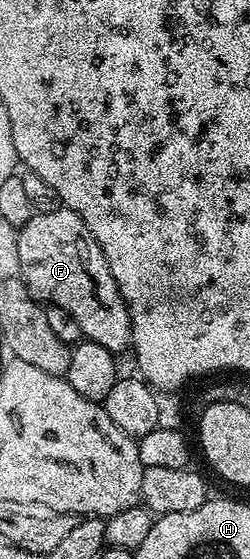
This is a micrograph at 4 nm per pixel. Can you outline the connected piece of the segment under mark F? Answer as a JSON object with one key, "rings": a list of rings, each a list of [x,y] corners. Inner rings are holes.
{"rings":[[[59,208],[47,214],[31,213],[30,219],[17,231],[17,241],[21,279],[35,298],[64,308],[64,312],[68,312],[68,316],[72,316],[72,320],[80,324],[83,339],[104,344],[104,348],[115,352],[121,352],[130,346],[130,317],[116,280],[112,280],[108,260],[104,252],[100,252],[100,244],[96,244],[92,232],[88,232],[84,220],[80,220],[76,212]]]}

